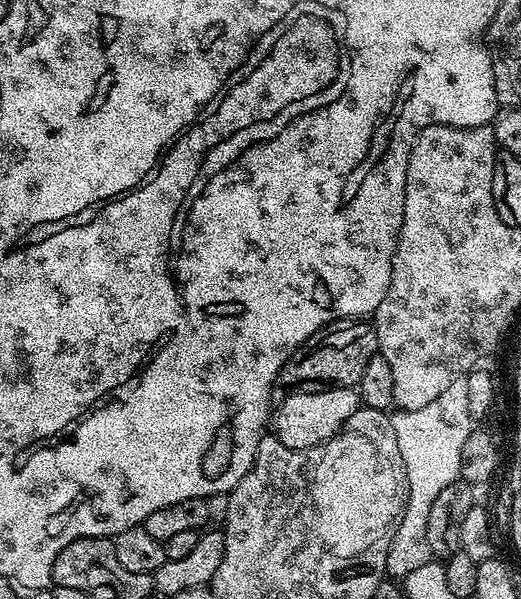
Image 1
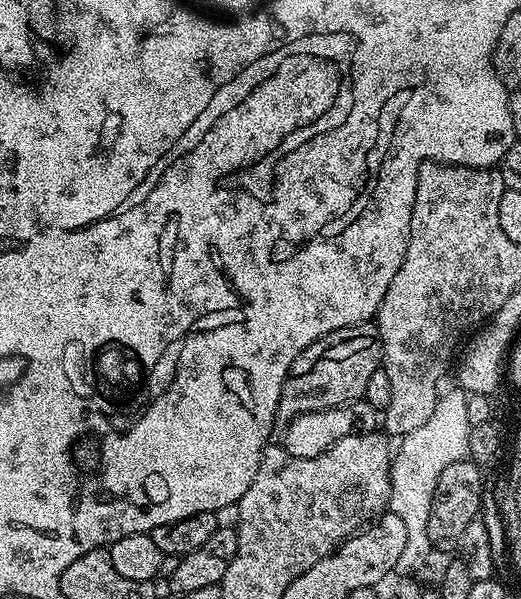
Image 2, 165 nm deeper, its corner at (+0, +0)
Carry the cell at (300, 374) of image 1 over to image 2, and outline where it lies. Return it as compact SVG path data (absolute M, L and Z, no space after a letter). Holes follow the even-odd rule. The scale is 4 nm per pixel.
M371 323L356 324L352 328L326 334L306 346L298 358L294 358L276 407L277 421L289 422L308 412L326 411L328 408L359 401L371 376L381 371L381 368L380 337Z

